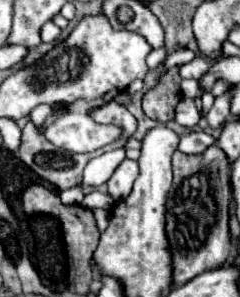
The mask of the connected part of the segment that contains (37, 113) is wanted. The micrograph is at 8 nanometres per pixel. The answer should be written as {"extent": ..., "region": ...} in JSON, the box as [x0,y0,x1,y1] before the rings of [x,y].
{"extent":[29,105,61,125],"region":[[[41,105],[41,107],[35,107],[29,117],[33,119],[35,125],[41,125],[41,123],[45,121],[45,117],[51,115],[51,113],[55,113],[57,109],[61,109],[61,107],[59,107],[59,105]]]}

